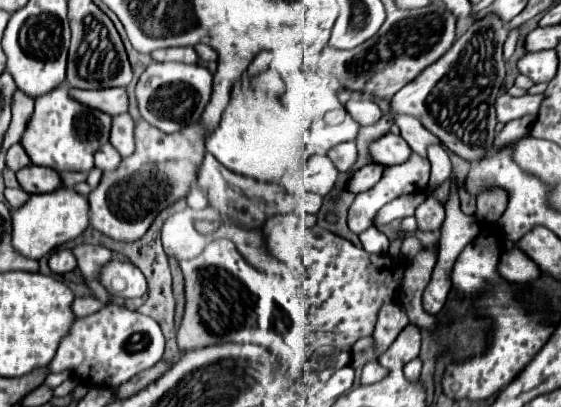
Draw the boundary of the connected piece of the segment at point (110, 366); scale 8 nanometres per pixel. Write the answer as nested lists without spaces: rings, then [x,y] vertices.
[[[110,304],[96,314],[74,320],[70,334],[60,342],[56,356],[50,362],[50,372],[72,370],[86,386],[118,388],[138,372],[152,368],[164,354],[164,334],[156,320],[124,306]]]

